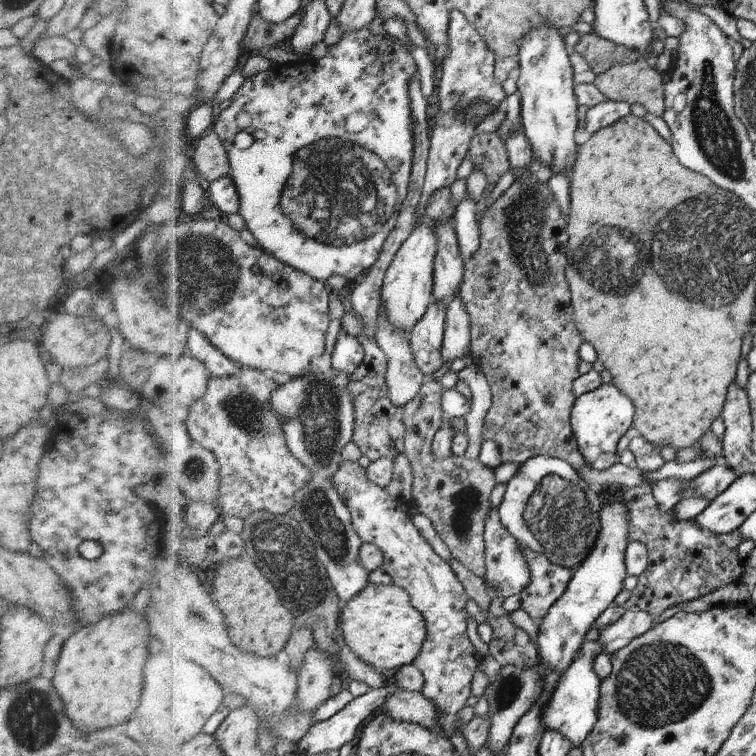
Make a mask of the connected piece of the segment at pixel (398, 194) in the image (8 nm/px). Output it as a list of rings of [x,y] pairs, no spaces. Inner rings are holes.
[[[364,29],[344,34],[340,43],[332,46],[330,54],[322,60],[311,58],[299,63],[276,64],[255,77],[246,78],[234,94],[231,106],[217,113],[213,129],[222,137],[229,152],[232,165],[230,175],[236,181],[241,196],[239,213],[266,252],[325,283],[336,274],[344,276],[349,282],[359,282],[380,260],[388,238],[399,224],[400,208],[411,188],[416,148],[411,80],[416,71],[416,58],[402,42],[397,38],[388,40],[374,36],[372,30]]]

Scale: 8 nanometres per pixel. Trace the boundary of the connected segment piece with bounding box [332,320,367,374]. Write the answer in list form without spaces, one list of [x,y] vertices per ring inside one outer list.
[[[341,320],[342,331],[337,339],[332,364],[338,371],[354,374],[365,361],[366,347],[358,336],[348,332]]]

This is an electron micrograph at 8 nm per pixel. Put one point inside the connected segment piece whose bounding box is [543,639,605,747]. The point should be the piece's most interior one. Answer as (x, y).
(573, 710)

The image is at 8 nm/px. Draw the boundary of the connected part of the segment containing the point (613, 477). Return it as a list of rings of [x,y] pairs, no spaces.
[[[616,461],[610,468],[603,471],[596,470],[595,468],[585,466],[581,469],[579,475],[587,480],[589,483],[605,485],[620,485],[621,487],[635,487],[640,486],[642,483],[648,483],[650,486],[654,482],[647,482],[644,479],[644,472],[638,467],[630,468],[620,461]]]

